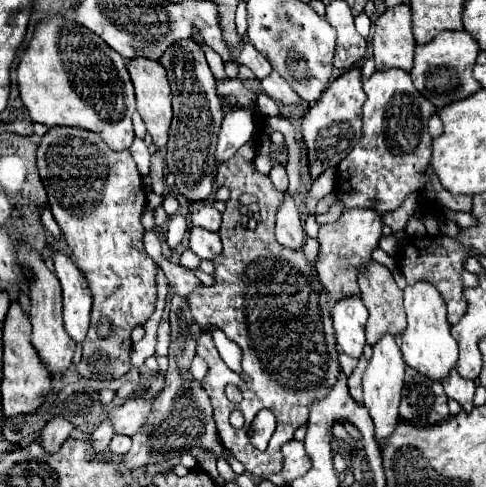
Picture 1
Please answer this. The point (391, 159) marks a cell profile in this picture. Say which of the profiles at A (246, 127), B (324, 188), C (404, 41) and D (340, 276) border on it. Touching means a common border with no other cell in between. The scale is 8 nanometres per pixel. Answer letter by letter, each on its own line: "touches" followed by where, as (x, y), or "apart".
A: apart
B: touches (335, 179)
C: touches (392, 68)
D: touches (366, 206)

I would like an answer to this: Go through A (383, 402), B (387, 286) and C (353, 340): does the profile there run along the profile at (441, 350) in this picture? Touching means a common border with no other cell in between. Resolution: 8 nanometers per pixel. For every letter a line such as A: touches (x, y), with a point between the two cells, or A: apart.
A: touches (401, 351)
B: touches (405, 312)
C: apart

